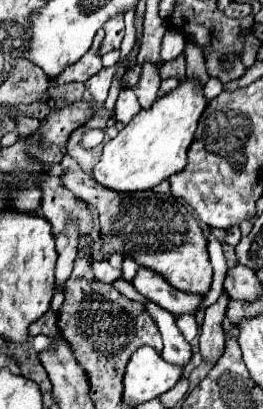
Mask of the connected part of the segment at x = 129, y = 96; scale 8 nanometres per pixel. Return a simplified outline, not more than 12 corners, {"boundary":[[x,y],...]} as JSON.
{"boundary":[[133,90],[117,98],[114,118],[127,125],[141,106]]}

